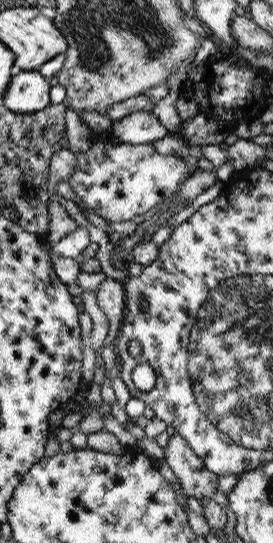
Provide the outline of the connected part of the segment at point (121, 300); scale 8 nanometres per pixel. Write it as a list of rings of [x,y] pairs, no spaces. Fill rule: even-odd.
[[[106,278],[96,290],[98,305],[106,313],[109,322],[108,335],[104,339],[104,343],[102,343],[102,347],[96,351],[99,354],[103,352],[106,344],[111,345],[114,343],[121,327],[121,321],[124,319],[126,299],[124,285],[122,284],[122,280]]]

